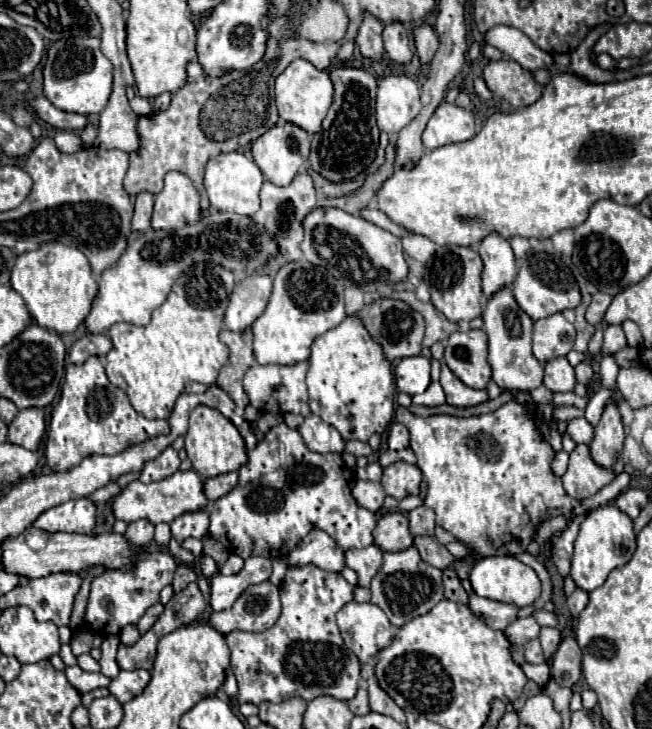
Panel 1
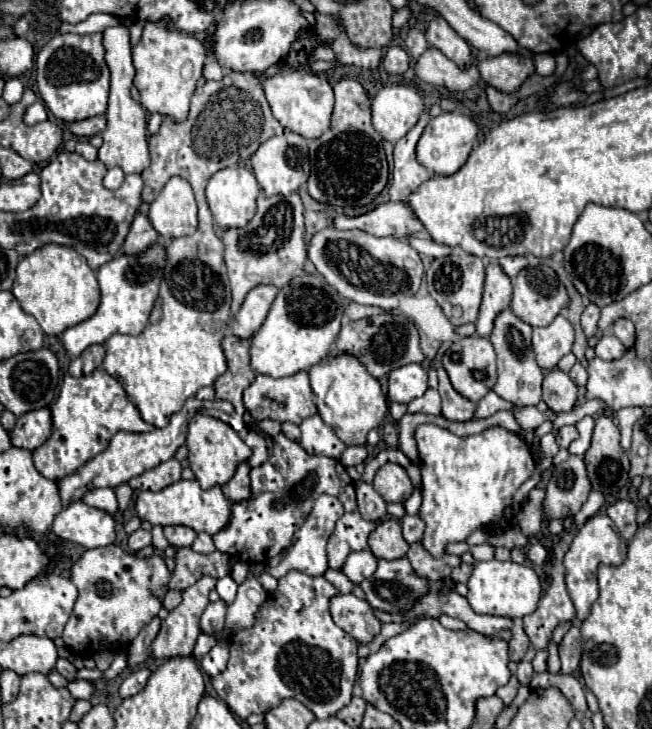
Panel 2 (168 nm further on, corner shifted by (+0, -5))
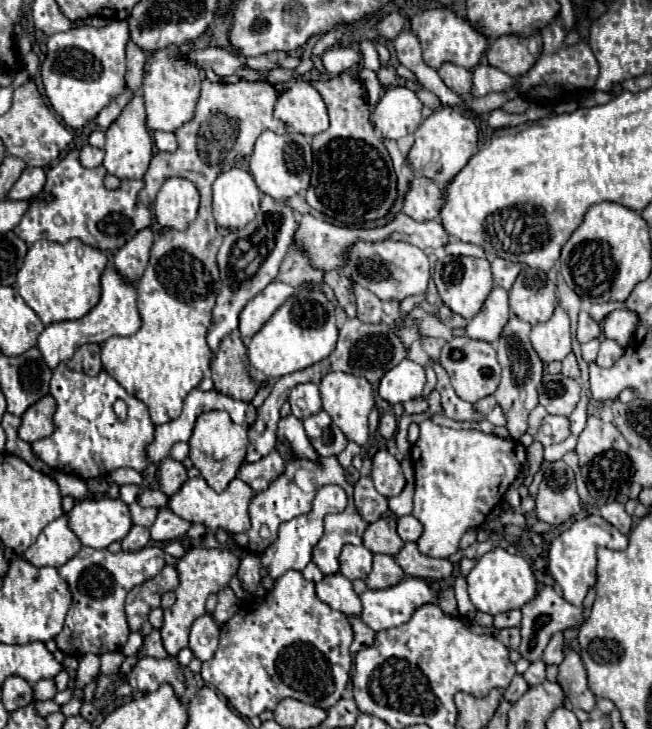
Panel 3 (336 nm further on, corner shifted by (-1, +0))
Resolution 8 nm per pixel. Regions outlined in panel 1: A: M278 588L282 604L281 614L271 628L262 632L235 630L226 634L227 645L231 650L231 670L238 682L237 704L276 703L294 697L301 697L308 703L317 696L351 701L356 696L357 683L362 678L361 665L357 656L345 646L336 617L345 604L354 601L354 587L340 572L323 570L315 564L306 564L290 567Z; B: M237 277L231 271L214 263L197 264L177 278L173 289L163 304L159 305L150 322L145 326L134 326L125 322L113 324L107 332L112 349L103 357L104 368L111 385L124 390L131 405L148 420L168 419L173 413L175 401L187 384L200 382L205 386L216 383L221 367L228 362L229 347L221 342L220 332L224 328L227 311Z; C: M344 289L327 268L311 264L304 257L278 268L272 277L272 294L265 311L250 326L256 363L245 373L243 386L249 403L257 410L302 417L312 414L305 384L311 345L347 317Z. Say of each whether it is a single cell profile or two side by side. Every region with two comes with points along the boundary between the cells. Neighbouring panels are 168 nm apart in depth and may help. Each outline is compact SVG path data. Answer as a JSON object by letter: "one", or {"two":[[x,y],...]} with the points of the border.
{"A":"one","B":"one","C":{"two":[[307,361],[302,360],[289,364],[256,363]]}}

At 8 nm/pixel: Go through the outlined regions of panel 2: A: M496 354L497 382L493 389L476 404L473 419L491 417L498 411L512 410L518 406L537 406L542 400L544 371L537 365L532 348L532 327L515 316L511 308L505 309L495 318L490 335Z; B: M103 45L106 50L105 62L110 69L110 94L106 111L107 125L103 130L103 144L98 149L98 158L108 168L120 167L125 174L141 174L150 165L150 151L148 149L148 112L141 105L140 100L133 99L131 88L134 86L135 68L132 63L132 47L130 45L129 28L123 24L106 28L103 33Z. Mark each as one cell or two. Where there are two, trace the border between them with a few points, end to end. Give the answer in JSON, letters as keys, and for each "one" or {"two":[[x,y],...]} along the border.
{"A":{"two":[[492,390],[503,398],[514,406]]},"B":"one"}

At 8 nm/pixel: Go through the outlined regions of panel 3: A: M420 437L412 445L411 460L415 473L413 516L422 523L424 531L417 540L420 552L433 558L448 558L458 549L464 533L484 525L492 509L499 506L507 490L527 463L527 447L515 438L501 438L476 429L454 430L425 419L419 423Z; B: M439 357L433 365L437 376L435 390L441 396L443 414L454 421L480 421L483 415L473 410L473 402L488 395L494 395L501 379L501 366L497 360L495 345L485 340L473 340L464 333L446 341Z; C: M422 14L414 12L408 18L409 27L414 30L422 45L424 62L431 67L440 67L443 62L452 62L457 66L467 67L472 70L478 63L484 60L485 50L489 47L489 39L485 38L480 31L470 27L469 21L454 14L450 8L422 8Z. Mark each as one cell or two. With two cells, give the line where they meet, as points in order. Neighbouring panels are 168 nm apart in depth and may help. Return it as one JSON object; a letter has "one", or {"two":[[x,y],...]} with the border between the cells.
{"A":"one","B":{"two":[[439,362],[449,377],[453,390],[460,397],[472,403]]},"C":"one"}

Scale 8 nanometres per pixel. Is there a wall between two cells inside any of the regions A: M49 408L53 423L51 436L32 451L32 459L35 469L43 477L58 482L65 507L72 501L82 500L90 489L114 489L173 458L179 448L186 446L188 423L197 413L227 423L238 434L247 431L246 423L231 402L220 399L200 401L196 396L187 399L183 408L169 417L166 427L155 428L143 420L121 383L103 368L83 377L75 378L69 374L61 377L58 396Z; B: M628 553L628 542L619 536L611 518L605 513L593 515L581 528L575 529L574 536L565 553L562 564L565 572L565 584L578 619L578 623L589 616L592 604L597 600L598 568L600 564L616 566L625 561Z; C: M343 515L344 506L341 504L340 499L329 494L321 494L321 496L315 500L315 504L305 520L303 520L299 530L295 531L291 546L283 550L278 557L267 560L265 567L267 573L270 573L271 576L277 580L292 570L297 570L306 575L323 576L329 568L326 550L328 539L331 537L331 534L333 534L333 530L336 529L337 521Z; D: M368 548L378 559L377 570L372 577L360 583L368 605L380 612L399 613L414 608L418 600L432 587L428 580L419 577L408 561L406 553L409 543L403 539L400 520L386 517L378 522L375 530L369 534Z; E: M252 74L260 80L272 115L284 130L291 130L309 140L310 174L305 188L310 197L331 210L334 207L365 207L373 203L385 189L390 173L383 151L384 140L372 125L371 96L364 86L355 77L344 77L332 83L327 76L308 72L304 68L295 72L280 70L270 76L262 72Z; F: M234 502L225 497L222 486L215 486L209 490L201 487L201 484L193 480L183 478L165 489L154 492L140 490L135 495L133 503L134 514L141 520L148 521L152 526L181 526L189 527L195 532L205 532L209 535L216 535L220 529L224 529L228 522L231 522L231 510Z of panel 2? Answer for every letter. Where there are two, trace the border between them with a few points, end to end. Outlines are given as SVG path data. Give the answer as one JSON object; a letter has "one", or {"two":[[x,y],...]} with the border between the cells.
{"A":{"two":[[156,428],[145,432],[119,430],[103,450],[76,471],[57,481]]},"B":"one","C":"one","D":{"two":[[405,556],[392,559],[380,558],[378,560]]},"E":{"two":[[333,83],[331,87],[334,98],[329,127],[319,136],[309,140]]},"F":"one"}

